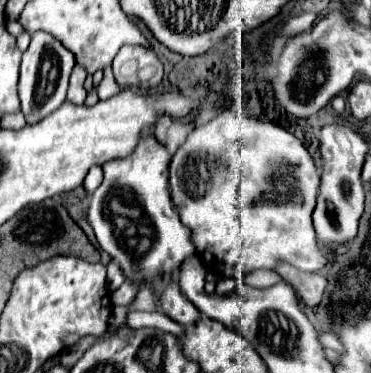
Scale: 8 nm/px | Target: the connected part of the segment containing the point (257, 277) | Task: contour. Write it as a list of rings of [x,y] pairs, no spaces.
[[[265,270],[251,272],[249,276],[243,278],[243,282],[247,282],[249,286],[255,286],[255,288],[267,288],[267,286],[271,286],[273,282],[277,284],[279,280],[281,280],[281,276],[277,276],[277,272],[265,272]]]

